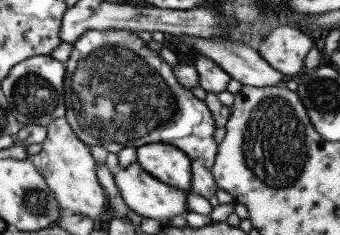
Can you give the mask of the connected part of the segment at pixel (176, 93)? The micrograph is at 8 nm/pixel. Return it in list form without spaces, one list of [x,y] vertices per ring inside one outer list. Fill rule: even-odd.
[[[106,29],[106,31],[84,31],[74,43],[72,43],[72,51],[68,55],[68,59],[63,62],[64,64],[64,118],[66,122],[70,125],[72,132],[76,137],[85,143],[88,147],[91,145],[100,145],[106,149],[107,152],[116,153],[124,148],[137,148],[141,145],[147,143],[166,143],[179,150],[182,150],[186,156],[190,158],[190,189],[189,193],[196,193],[196,195],[201,195],[202,197],[208,199],[211,195],[214,195],[217,190],[216,181],[212,177],[212,162],[214,162],[214,156],[216,156],[216,150],[218,145],[216,145],[212,133],[214,133],[214,120],[210,115],[210,111],[206,108],[206,105],[202,100],[197,99],[192,95],[190,90],[186,90],[181,87],[176,82],[176,77],[174,77],[173,71],[170,66],[162,60],[156,50],[152,50],[146,46],[146,43],[142,41],[136,32],[130,32],[128,30],[122,29]]]

